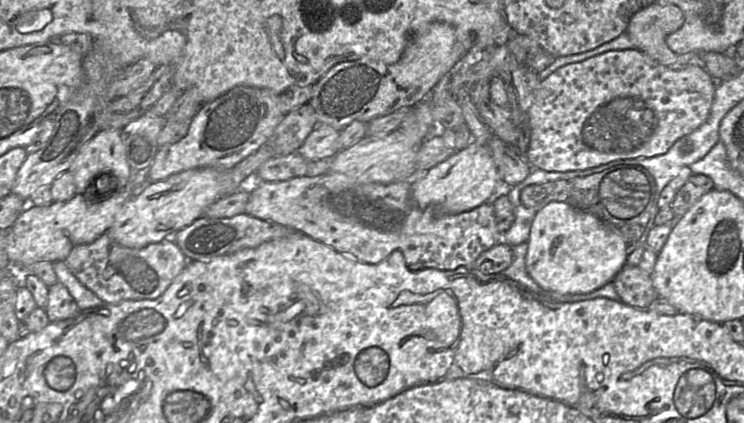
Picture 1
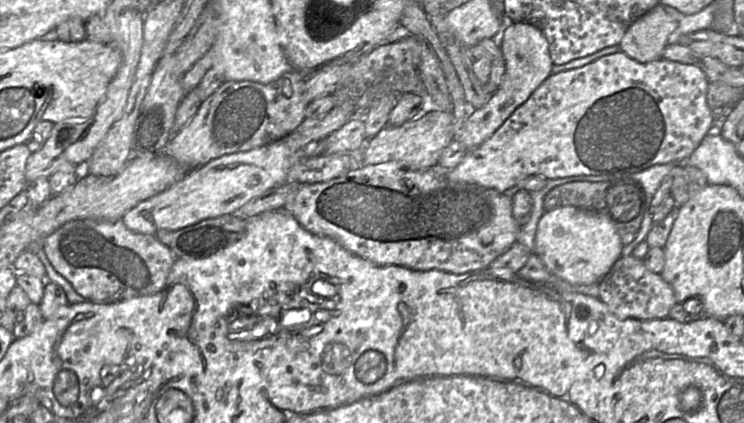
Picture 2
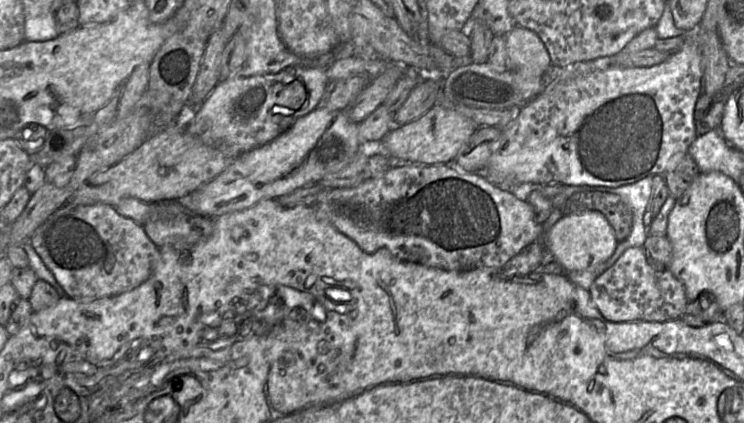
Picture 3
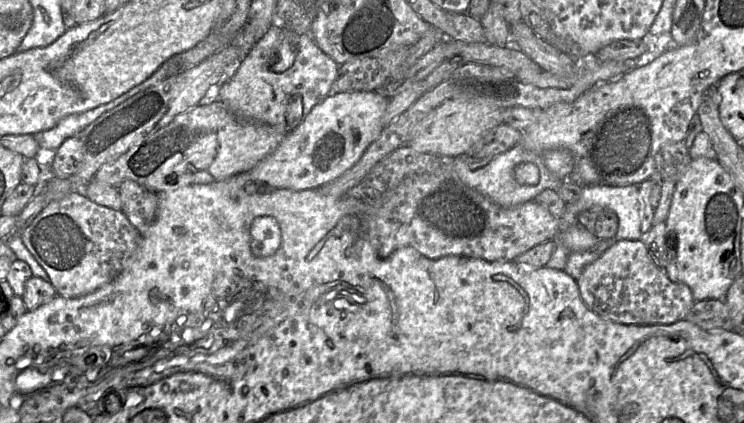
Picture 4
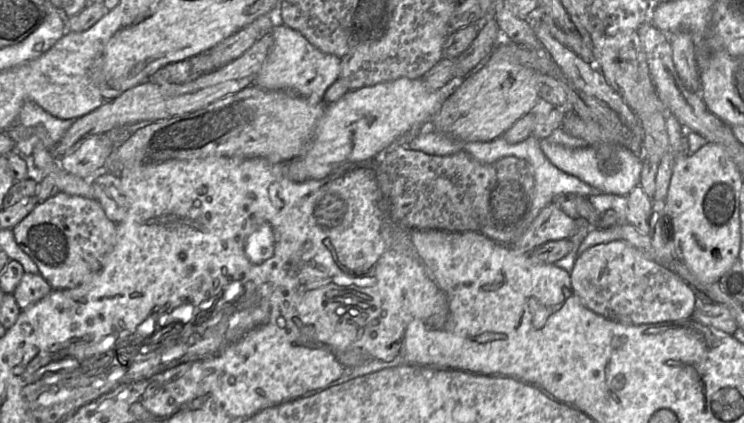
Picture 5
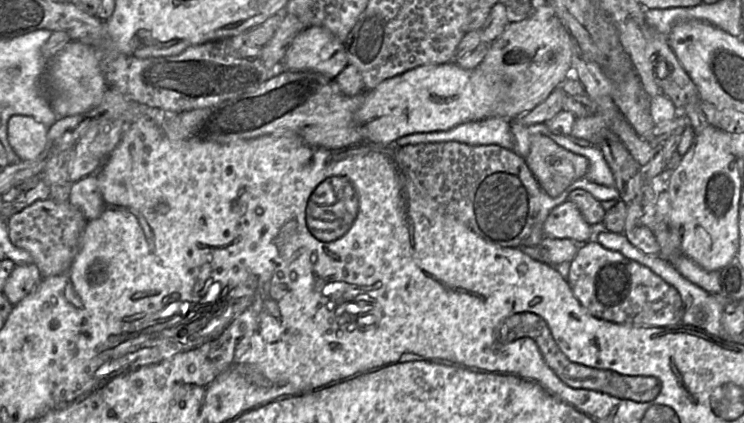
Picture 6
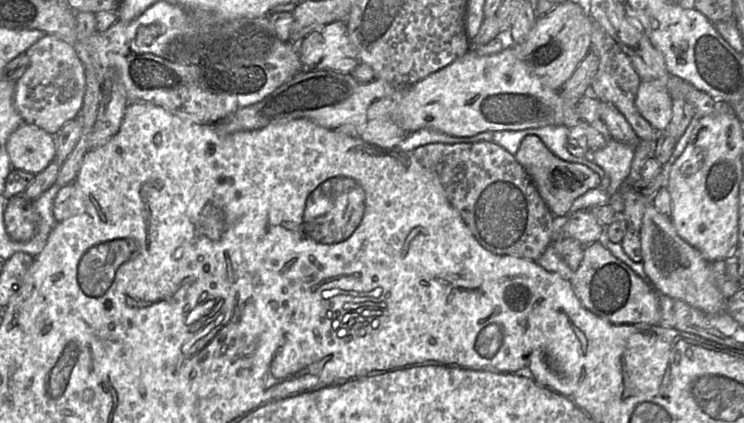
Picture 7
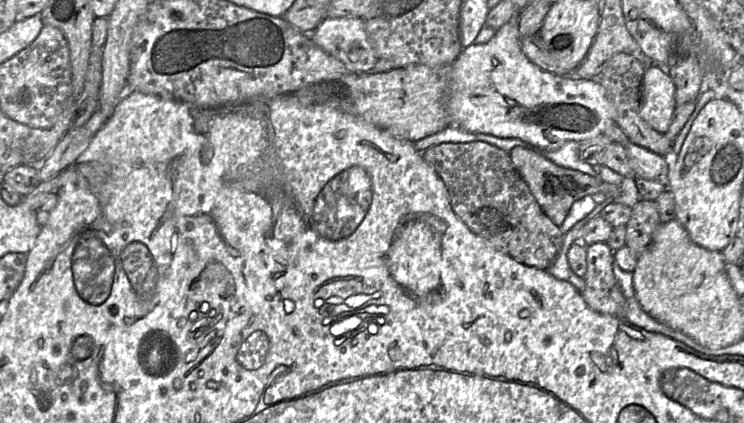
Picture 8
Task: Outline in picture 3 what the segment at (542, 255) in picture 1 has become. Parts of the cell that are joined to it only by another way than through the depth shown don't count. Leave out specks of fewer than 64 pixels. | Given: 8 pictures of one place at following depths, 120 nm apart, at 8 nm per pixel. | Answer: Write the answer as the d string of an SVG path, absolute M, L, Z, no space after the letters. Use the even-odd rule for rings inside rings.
M599 211L563 215L545 234L545 247L551 251L555 261L574 271L591 270L605 262L614 253L617 244L611 225Z

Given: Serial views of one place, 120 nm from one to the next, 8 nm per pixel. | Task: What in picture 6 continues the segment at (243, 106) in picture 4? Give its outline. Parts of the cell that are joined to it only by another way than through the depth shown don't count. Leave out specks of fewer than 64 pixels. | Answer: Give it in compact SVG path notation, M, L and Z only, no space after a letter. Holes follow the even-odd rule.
M321 26L297 34L281 61L285 71L312 71L328 79L335 79L348 65L345 42Z

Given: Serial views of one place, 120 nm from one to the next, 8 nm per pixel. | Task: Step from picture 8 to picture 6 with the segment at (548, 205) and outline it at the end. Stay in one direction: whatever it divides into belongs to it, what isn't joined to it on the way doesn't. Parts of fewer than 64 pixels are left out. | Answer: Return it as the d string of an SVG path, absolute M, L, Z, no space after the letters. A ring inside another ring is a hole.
M534 135L525 162L551 197L558 197L576 180L584 178L589 161L556 144L544 135Z

